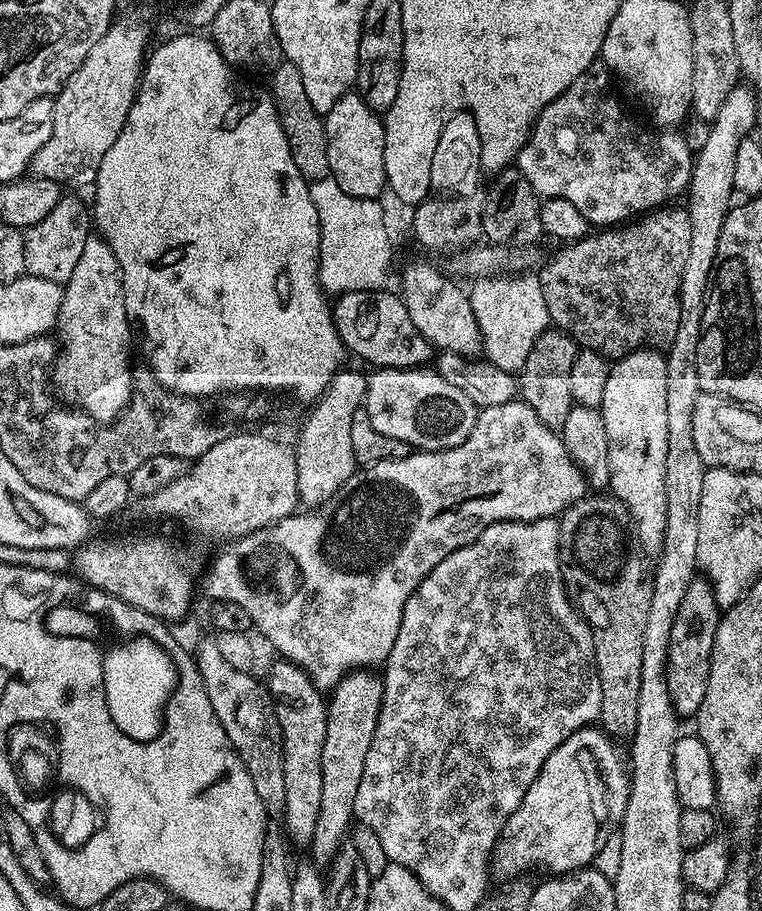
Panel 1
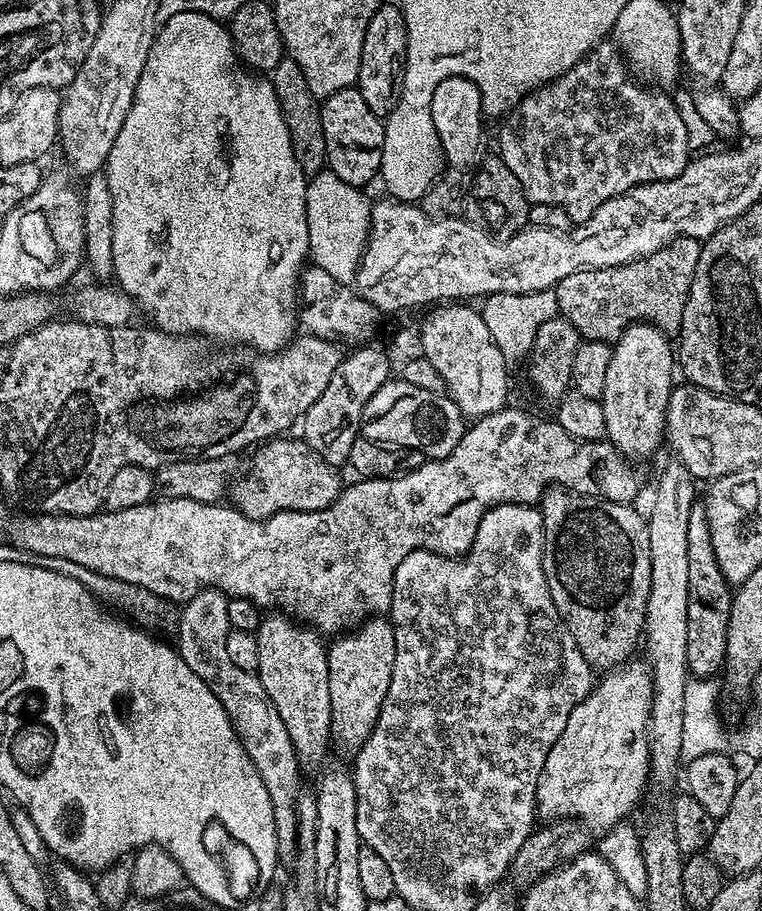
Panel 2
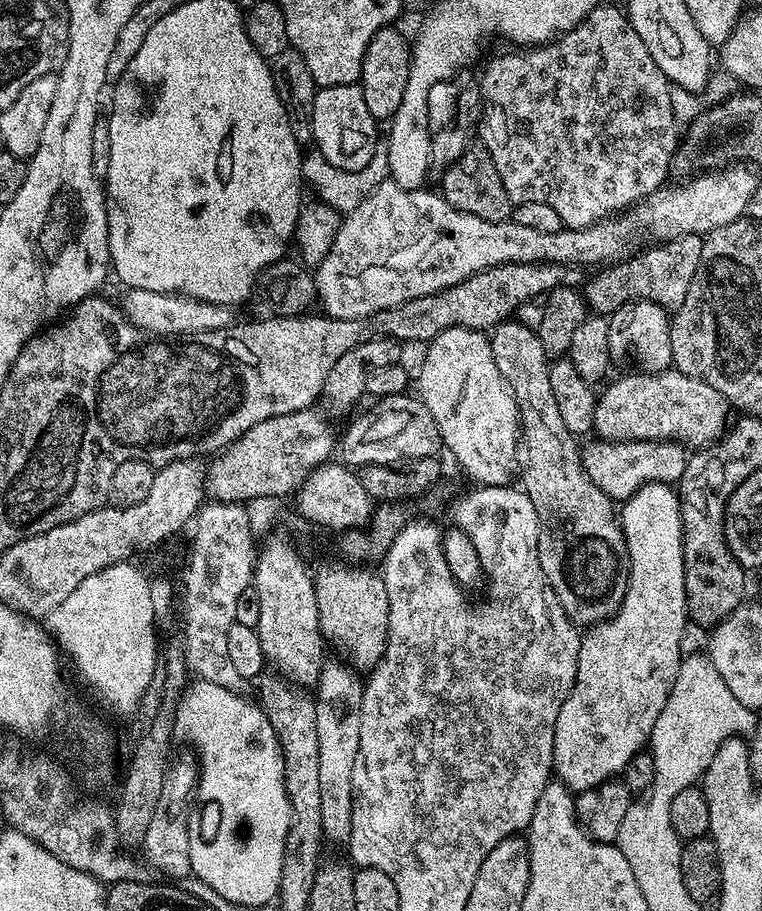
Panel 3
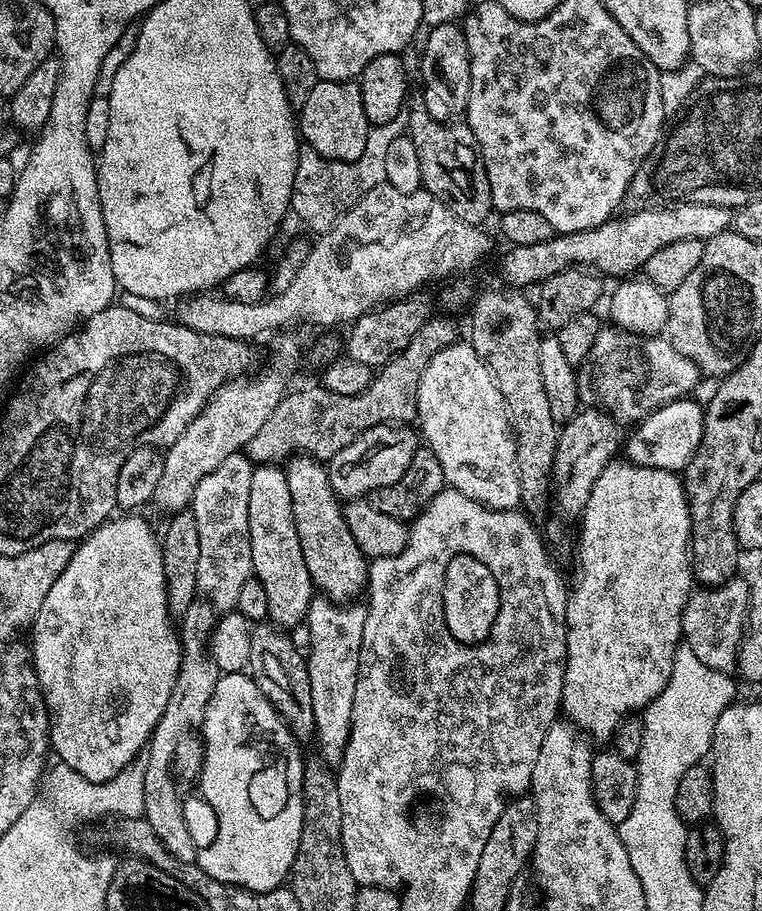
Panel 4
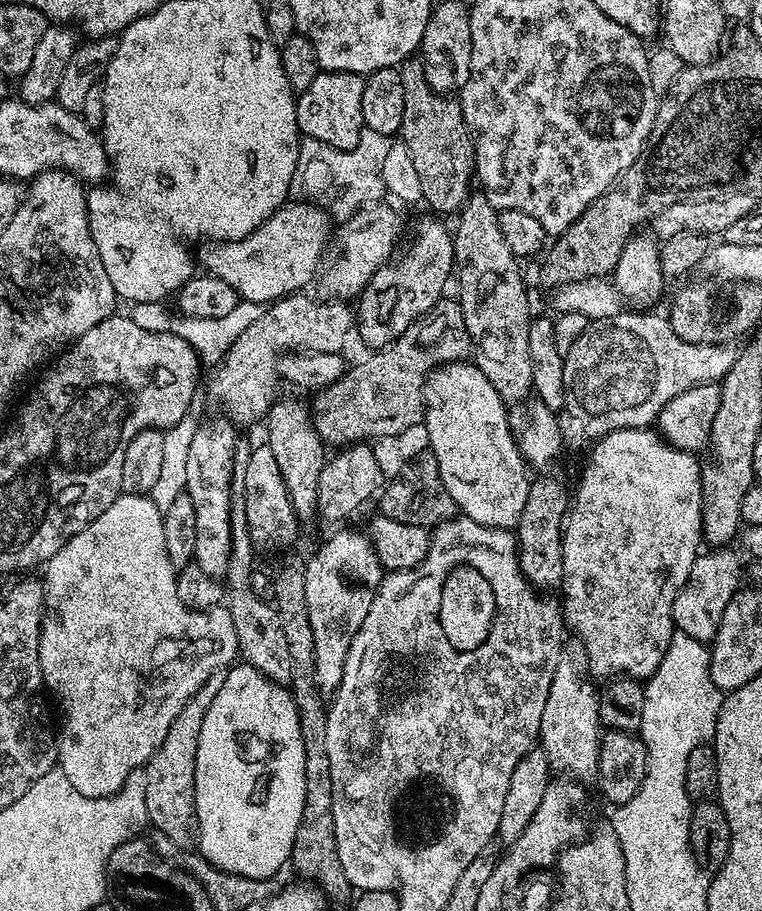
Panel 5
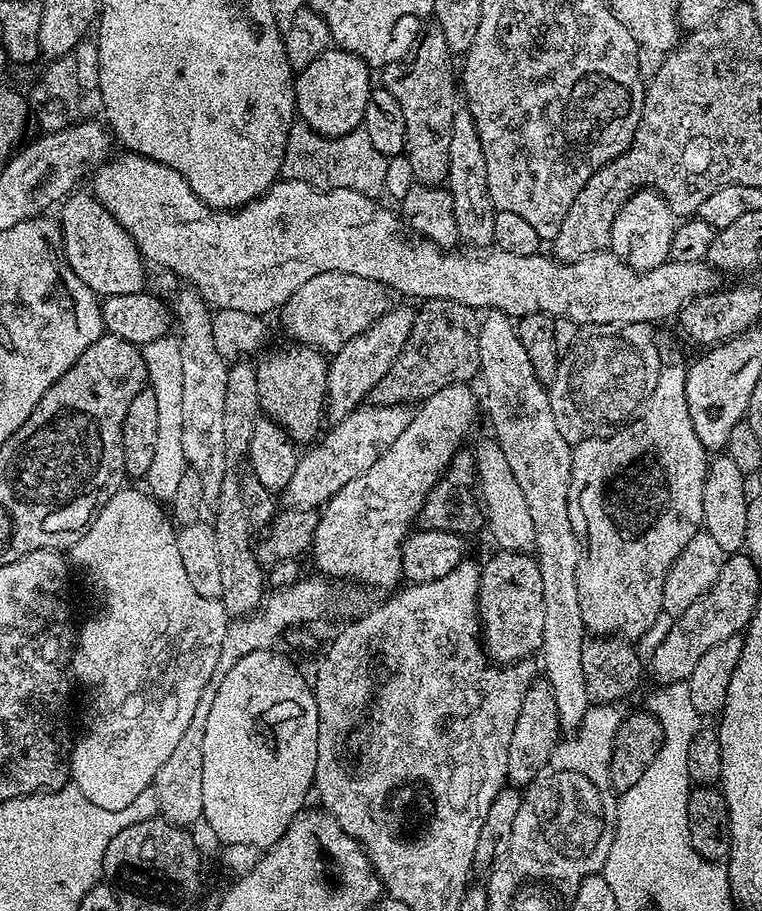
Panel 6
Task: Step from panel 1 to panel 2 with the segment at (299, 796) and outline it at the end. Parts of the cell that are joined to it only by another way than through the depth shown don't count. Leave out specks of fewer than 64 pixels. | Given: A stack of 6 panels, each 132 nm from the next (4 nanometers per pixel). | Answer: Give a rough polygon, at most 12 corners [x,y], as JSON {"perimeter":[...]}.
{"perimeter":[[287,614],[254,635],[256,675],[301,769],[332,740],[325,641]]}

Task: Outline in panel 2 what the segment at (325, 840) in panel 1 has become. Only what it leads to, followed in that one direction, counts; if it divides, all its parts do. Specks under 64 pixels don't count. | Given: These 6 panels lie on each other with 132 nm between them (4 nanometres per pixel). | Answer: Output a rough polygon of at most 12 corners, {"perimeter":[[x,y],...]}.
{"perimeter":[[373,618],[327,645],[332,740],[355,754],[390,690],[396,630]]}

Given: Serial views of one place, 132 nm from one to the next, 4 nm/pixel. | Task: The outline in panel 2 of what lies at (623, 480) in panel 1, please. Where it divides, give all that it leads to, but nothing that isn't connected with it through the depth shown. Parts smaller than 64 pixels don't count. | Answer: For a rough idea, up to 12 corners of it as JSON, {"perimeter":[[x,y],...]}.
{"perimeter":[[652,324],[615,341],[602,397],[626,458],[665,443],[674,348]]}

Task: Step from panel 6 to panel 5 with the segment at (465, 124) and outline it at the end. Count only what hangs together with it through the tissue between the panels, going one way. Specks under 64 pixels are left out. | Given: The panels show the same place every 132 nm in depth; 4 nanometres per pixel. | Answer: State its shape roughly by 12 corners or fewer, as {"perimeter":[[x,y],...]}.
{"perimeter":[[476,190],[455,217],[474,363],[505,402],[533,395],[521,261]]}

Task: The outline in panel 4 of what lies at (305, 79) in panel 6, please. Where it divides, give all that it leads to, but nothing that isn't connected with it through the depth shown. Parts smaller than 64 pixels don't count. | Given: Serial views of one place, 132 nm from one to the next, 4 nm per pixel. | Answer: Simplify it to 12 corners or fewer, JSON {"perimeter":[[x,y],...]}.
{"perimeter":[[317,79],[298,110],[303,143],[354,162],[370,125],[356,80]]}

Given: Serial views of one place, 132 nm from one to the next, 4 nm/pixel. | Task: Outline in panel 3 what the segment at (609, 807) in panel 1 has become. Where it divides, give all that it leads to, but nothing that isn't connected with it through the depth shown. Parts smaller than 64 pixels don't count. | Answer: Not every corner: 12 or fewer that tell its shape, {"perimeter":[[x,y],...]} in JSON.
{"perimeter":[[680,497],[618,512],[620,608],[581,635],[552,766],[585,792],[645,751],[678,678]]}

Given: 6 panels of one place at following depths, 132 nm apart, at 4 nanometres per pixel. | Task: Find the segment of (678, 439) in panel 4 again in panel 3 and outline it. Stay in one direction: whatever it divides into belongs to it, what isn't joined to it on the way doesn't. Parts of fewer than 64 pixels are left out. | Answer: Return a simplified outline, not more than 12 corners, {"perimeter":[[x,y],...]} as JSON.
{"perimeter":[[674,440],[583,445],[584,472],[613,502],[675,485],[688,465]]}

